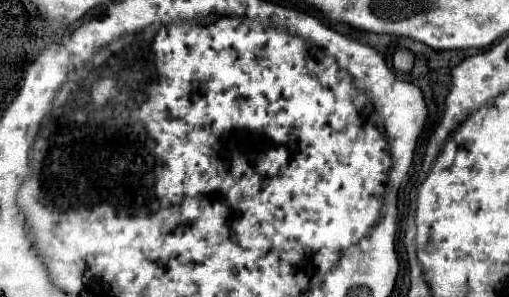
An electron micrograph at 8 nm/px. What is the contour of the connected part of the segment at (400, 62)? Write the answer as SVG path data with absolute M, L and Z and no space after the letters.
M396 51L394 59L392 59L392 67L396 73L408 73L412 69L414 63L414 55L410 51Z

